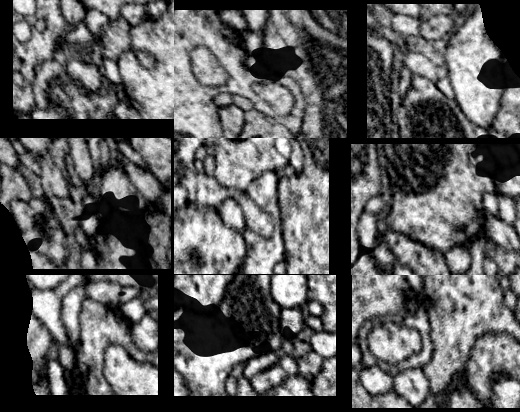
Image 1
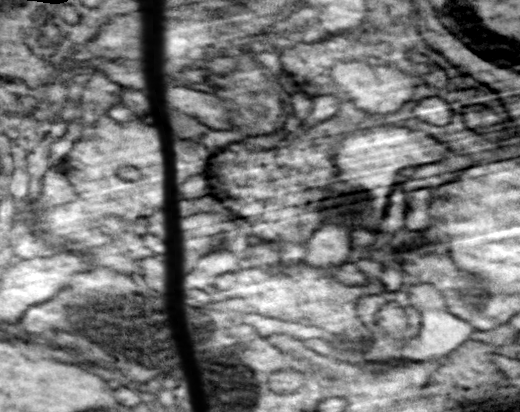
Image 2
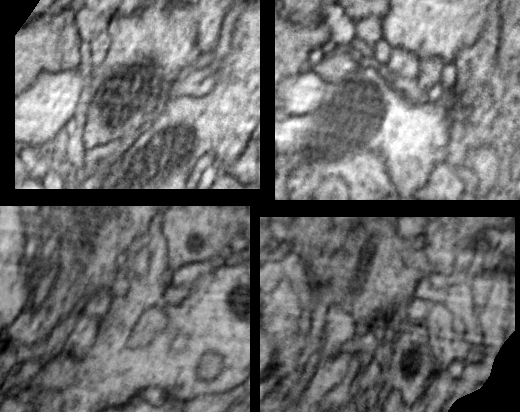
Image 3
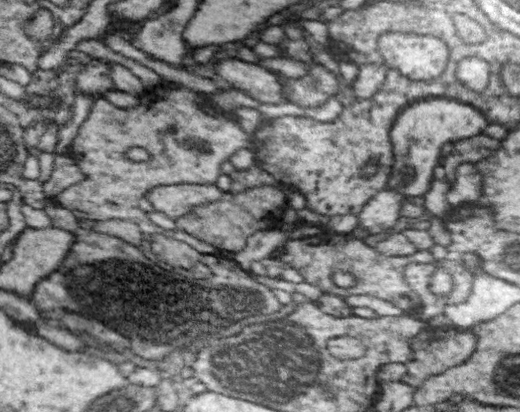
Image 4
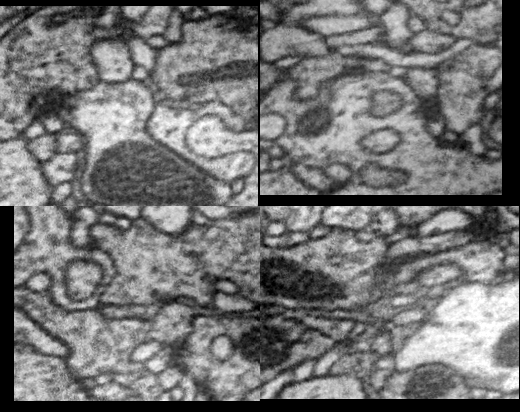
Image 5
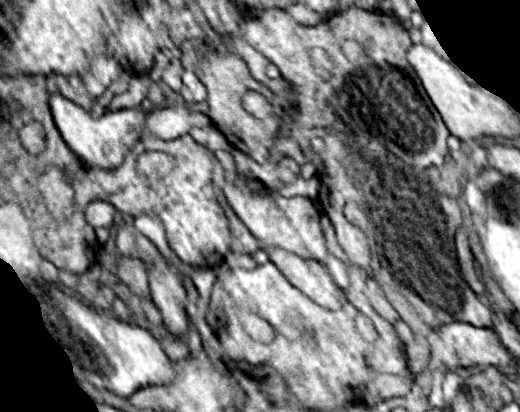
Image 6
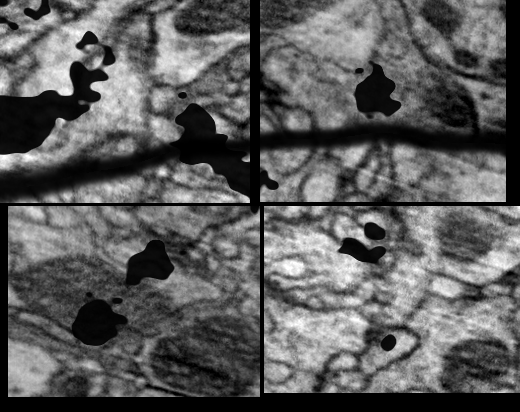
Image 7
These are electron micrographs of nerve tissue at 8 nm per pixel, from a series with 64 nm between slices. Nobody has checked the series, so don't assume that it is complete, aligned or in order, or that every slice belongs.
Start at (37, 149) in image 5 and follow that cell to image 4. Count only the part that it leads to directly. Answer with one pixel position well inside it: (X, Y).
(476, 149)

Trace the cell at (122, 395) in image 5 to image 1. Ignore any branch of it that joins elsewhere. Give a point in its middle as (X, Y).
(517, 279)

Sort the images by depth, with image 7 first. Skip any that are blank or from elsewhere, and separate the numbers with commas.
7, 6, 4, 2, 1, 3, 5

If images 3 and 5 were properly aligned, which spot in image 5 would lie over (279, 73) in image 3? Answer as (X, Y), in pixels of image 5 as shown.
(161, 238)

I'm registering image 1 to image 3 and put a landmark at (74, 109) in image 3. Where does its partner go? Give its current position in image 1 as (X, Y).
(455, 89)

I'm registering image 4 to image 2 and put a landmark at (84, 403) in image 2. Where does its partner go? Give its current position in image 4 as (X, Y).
(100, 391)

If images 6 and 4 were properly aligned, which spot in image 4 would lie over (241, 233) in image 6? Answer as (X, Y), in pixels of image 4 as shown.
(257, 180)

